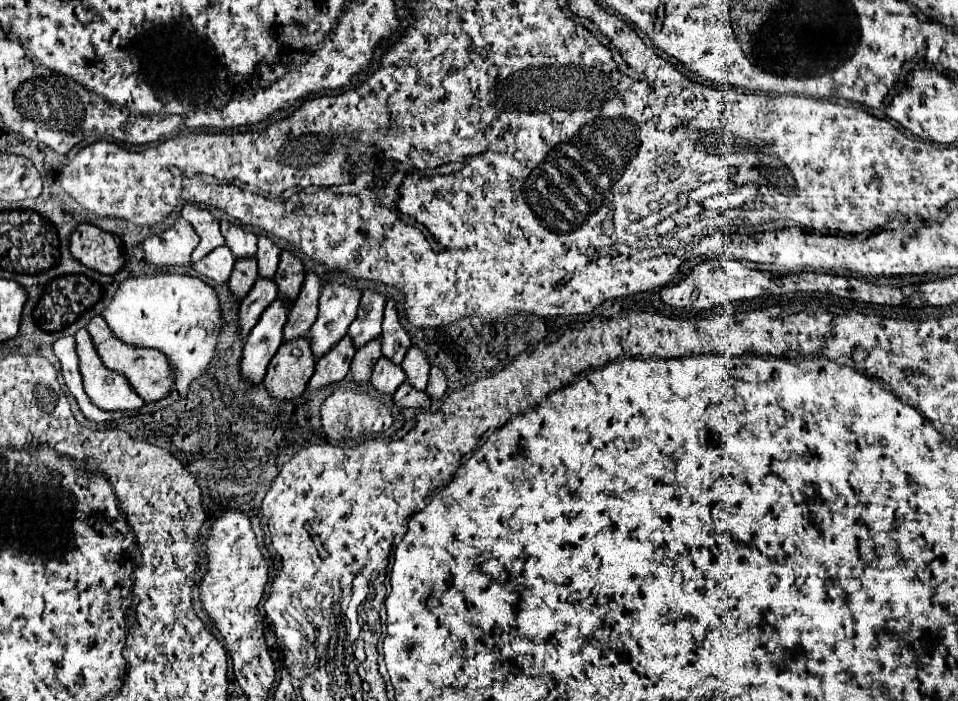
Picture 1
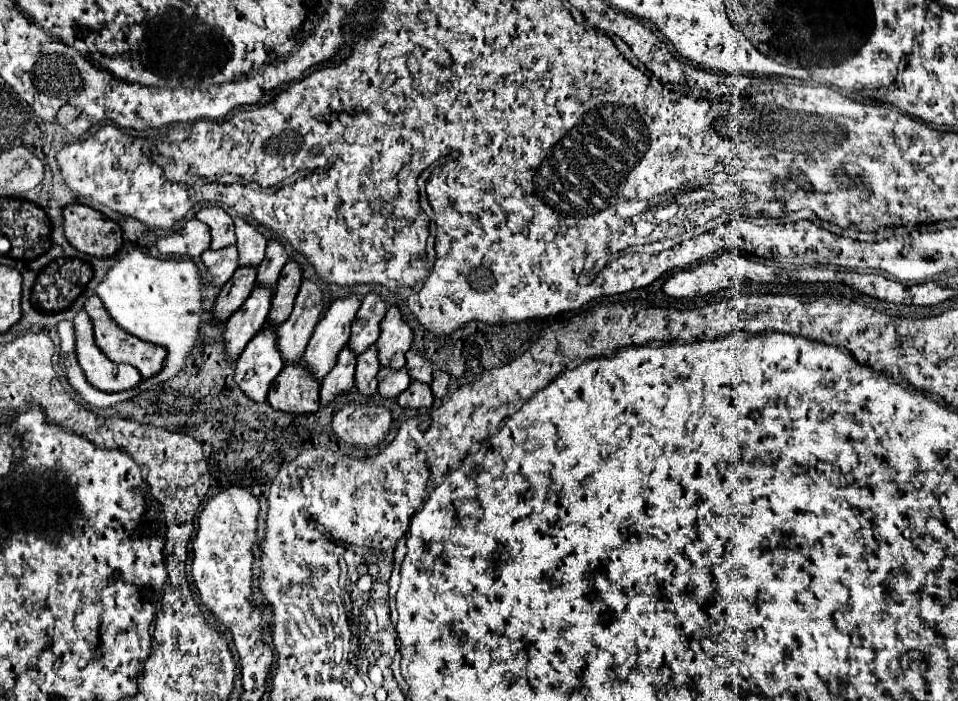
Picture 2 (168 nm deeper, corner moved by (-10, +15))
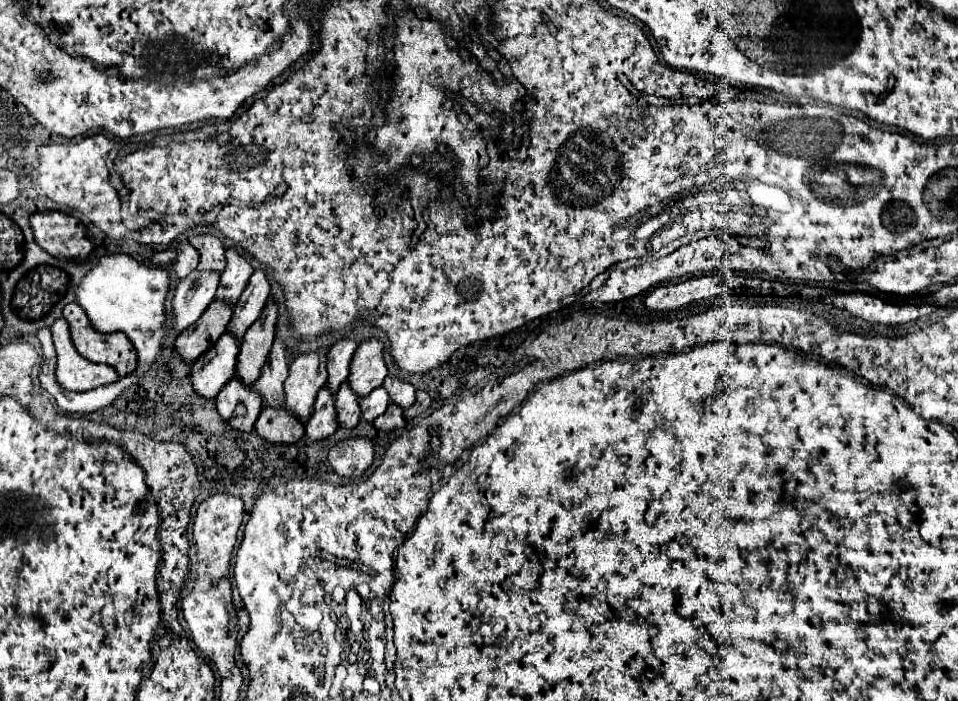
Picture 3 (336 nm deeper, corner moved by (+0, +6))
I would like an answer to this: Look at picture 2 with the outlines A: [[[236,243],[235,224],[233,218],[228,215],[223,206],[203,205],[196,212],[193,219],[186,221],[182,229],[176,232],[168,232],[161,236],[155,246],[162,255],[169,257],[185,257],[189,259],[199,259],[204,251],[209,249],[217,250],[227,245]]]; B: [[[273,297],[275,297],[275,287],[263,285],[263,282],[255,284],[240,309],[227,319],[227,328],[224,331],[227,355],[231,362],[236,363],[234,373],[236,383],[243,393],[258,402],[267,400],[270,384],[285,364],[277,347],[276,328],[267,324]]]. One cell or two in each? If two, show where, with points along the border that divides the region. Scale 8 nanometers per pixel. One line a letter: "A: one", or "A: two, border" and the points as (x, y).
A: two, border (195, 217), (201, 220), (210, 232), (209, 247)
B: two, border (266, 323), (245, 345), (235, 361)

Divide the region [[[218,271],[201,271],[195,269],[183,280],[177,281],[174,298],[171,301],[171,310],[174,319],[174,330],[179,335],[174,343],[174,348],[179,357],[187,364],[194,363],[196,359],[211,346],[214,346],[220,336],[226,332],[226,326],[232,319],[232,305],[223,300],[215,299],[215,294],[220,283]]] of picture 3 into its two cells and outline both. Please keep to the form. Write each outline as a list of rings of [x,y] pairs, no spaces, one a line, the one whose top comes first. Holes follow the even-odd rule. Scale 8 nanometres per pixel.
[[[195,269],[188,277],[176,282],[171,310],[174,312],[173,327],[177,333],[198,321],[215,299],[220,275],[218,271]]]
[[[214,299],[198,321],[179,333],[174,348],[183,362],[194,363],[218,342],[232,319],[232,307],[223,300]]]

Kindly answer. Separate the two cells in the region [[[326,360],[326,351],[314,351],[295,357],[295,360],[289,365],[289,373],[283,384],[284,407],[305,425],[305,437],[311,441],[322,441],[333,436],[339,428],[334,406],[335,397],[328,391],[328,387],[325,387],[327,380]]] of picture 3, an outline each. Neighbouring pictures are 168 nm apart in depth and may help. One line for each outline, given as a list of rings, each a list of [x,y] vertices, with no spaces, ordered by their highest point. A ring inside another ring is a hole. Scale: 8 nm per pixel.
[[[314,351],[301,354],[289,365],[289,373],[284,380],[284,407],[291,415],[305,425],[314,411],[314,403],[319,390],[327,380],[327,352]]]
[[[322,387],[319,390],[313,414],[305,423],[305,437],[311,441],[322,441],[333,436],[339,428],[334,399],[335,397],[328,391],[328,387]]]

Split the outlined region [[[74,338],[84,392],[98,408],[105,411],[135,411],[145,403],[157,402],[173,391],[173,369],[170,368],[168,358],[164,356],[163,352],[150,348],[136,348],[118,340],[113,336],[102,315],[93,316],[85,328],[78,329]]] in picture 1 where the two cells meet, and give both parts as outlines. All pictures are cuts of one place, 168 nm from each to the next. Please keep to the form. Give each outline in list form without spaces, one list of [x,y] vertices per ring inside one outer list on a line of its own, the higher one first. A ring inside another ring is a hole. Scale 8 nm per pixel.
[[[102,315],[93,316],[85,328],[94,341],[96,353],[104,366],[125,376],[134,392],[141,396],[145,403],[157,402],[173,391],[173,369],[170,368],[168,358],[164,356],[163,352],[150,348],[136,348],[118,340],[113,336]]]
[[[80,328],[74,335],[76,340],[76,354],[79,360],[79,369],[82,376],[82,385],[84,392],[91,402],[98,408],[105,411],[135,411],[145,405],[141,396],[138,396],[132,386],[130,386],[125,376],[118,372],[113,372],[111,369],[106,368],[98,353],[94,348],[94,341],[92,340],[86,328]]]

